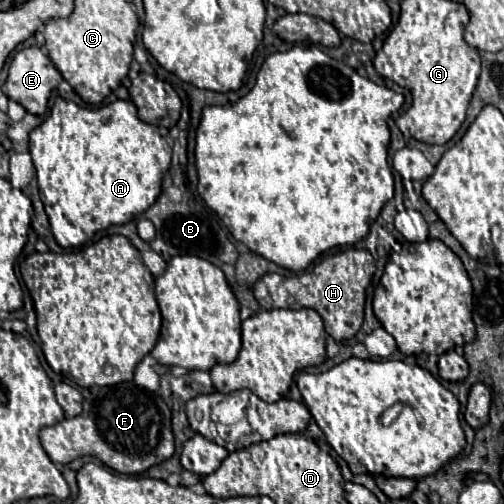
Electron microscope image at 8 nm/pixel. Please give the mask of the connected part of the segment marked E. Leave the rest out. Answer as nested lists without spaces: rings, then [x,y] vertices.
[[[30,46],[30,48],[22,48],[12,58],[12,64],[10,64],[10,70],[8,70],[8,78],[6,78],[6,84],[4,84],[4,94],[10,100],[22,104],[26,108],[26,112],[30,112],[34,116],[42,116],[46,112],[50,92],[60,82],[62,82],[62,76],[54,68],[54,64],[50,62],[50,58],[38,46]]]

